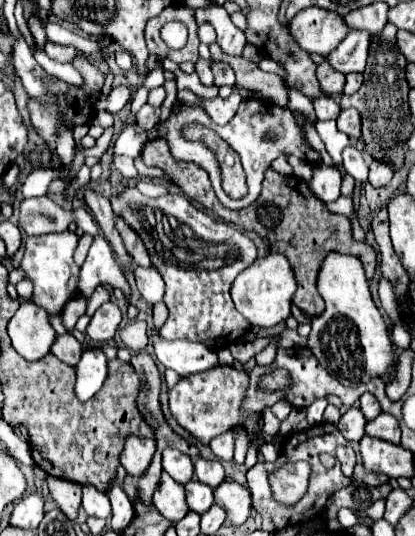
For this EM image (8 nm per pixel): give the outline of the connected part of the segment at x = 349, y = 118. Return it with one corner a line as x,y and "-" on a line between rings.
344,109
338,115
338,129
352,139
360,139
362,137
362,117
360,117
360,113
356,109

